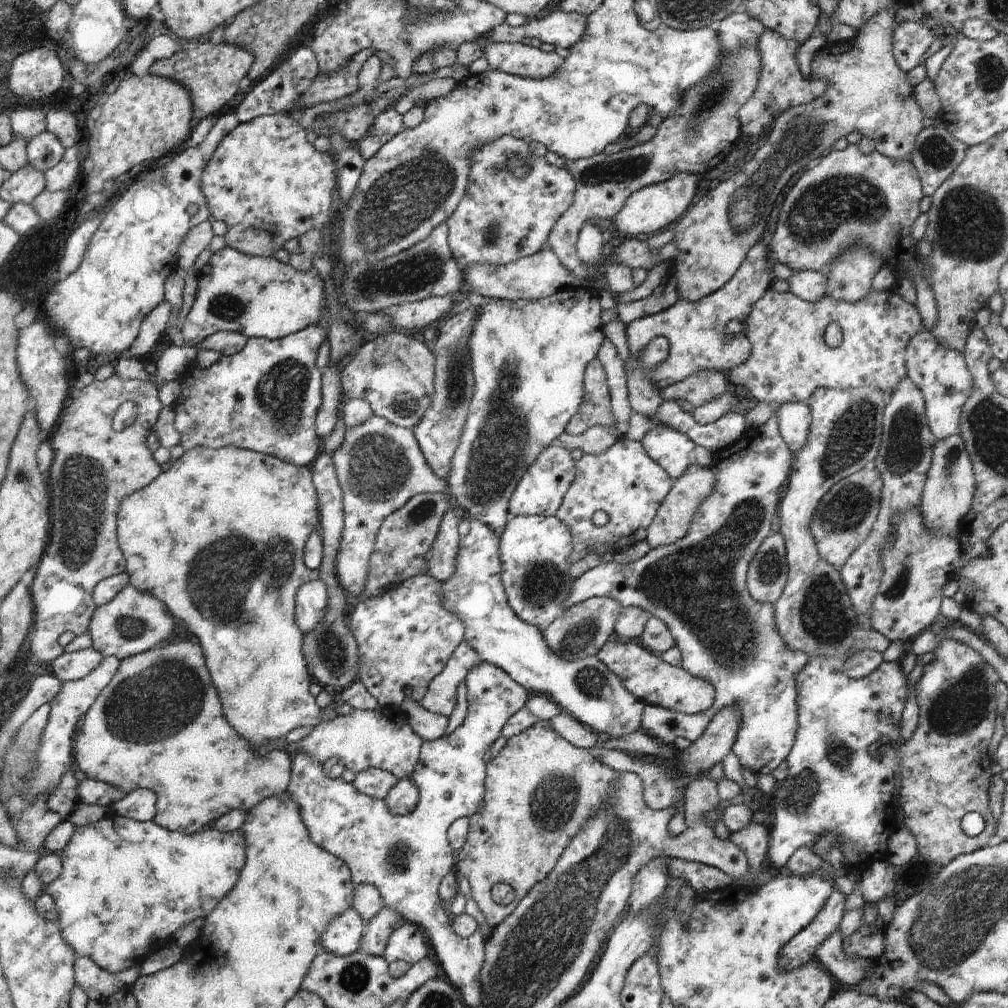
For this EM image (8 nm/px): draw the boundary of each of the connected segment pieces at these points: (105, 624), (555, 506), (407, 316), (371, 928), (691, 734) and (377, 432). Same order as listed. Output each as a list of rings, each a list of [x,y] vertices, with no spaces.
[[[128,584],[110,602],[96,607],[90,620],[88,633],[94,650],[100,652],[103,657],[114,656],[121,661],[146,652],[156,644],[168,640],[174,632],[176,623],[174,616],[170,616],[166,604],[162,604],[150,592],[136,590],[134,586]]]
[[[556,440],[550,443],[542,454],[538,454],[538,460],[530,464],[530,468],[526,470],[520,484],[512,493],[512,498],[509,500],[510,516],[555,516],[576,474],[576,461],[570,452],[571,450],[564,448]]]
[[[429,296],[418,300],[418,302],[404,302],[404,304],[396,304],[384,310],[380,310],[378,314],[388,314],[390,316],[390,324],[395,328],[424,328],[436,320],[440,320],[444,314],[448,314],[451,310],[452,299],[450,296]]]
[[[382,907],[382,910],[380,910],[372,920],[369,920],[366,934],[364,934],[362,940],[360,940],[360,948],[366,950],[368,955],[382,957],[390,934],[392,934],[402,922],[403,920],[400,918],[398,912],[394,912],[392,908]]]
[[[776,416],[758,428],[748,429],[741,437],[741,444],[744,444],[744,440],[747,440],[744,448],[714,462],[714,492],[700,504],[684,538],[668,546],[650,548],[645,556],[634,562],[603,562],[586,571],[575,578],[574,584],[570,586],[566,609],[592,597],[606,596],[614,598],[622,607],[640,607],[665,622],[675,646],[681,652],[680,667],[692,676],[710,682],[715,688],[715,699],[708,710],[697,714],[673,712],[647,705],[642,713],[642,730],[666,744],[673,744],[676,738],[686,738],[694,743],[722,708],[738,706],[740,724],[731,752],[738,756],[744,770],[750,770],[757,776],[772,774],[783,760],[787,760],[793,747],[798,728],[796,676],[806,666],[808,656],[784,644],[774,622],[773,605],[754,600],[746,586],[750,562],[762,541],[772,533],[770,524],[781,502],[780,487],[788,480],[794,455],[780,434]]]
[[[372,415],[364,424],[345,428],[344,442],[331,454],[343,492],[343,529],[334,572],[338,582],[354,596],[364,594],[368,564],[374,552],[376,534],[382,521],[402,508],[410,498],[422,493],[448,491],[442,480],[426,464],[412,429],[392,424]]]

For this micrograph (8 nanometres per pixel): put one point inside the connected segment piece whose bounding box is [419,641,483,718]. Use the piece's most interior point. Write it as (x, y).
(441, 698)

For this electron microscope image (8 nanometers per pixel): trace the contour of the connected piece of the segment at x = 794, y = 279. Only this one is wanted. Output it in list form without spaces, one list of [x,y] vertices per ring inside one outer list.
[[[793,270],[787,279],[789,292],[806,302],[816,302],[828,296],[826,292],[826,275],[824,272],[811,270]]]

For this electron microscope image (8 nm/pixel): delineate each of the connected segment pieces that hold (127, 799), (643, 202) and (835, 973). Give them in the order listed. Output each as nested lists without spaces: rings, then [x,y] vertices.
[[[136,789],[111,806],[116,815],[135,821],[152,821],[157,815],[157,796],[148,789]]]
[[[678,172],[664,182],[650,184],[650,186],[632,192],[625,199],[620,212],[613,218],[617,232],[621,232],[623,238],[624,236],[640,236],[640,234],[654,235],[654,232],[660,233],[670,229],[692,204],[701,178],[702,175]]]
[[[840,930],[834,932],[816,948],[813,959],[824,964],[837,982],[855,987],[865,978],[870,961],[866,958],[848,958],[844,953],[843,942]]]

